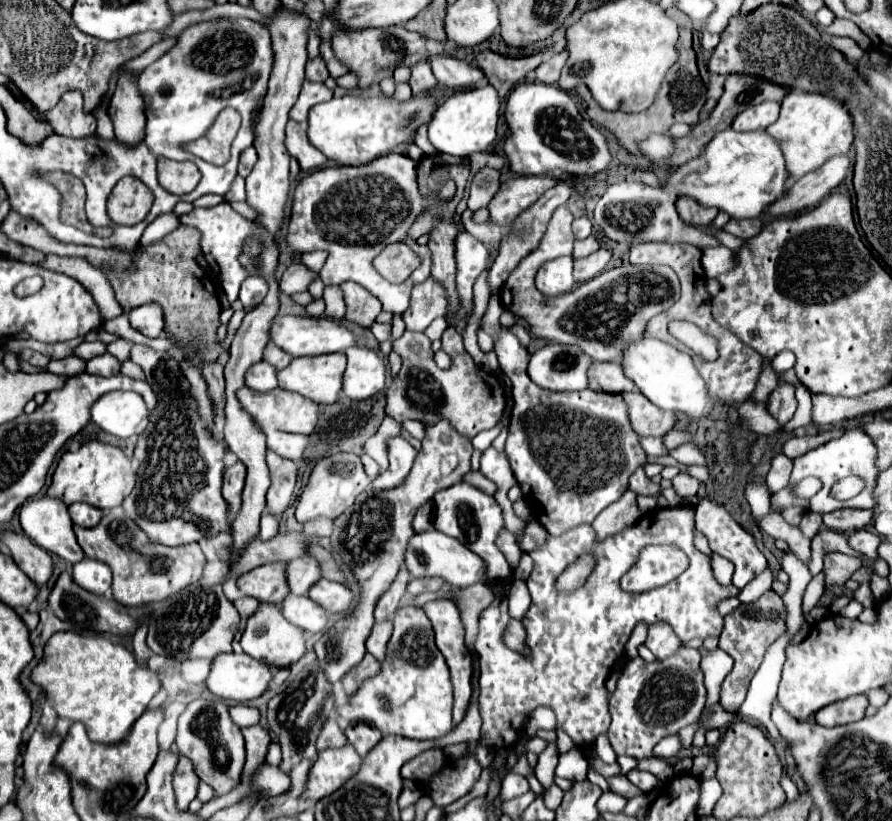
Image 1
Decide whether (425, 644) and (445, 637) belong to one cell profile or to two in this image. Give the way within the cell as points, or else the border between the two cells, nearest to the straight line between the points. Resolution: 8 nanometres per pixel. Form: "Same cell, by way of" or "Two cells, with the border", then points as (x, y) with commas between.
Two cells, with the border (423, 607), (425, 614), (431, 621), (437, 648), (445, 657), (449, 667), (454, 698), (452, 719)

